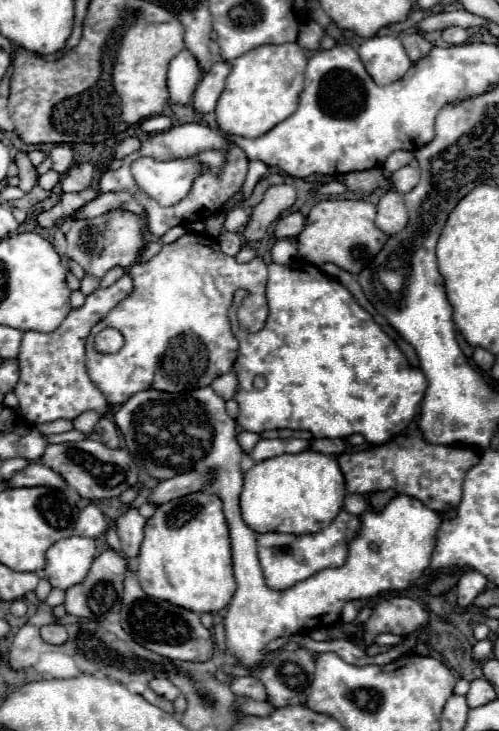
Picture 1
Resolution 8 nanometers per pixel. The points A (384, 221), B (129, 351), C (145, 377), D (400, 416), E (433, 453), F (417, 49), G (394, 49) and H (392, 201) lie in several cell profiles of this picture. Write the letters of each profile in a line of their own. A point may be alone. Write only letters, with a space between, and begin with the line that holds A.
A H
B C
D
E
F
G

